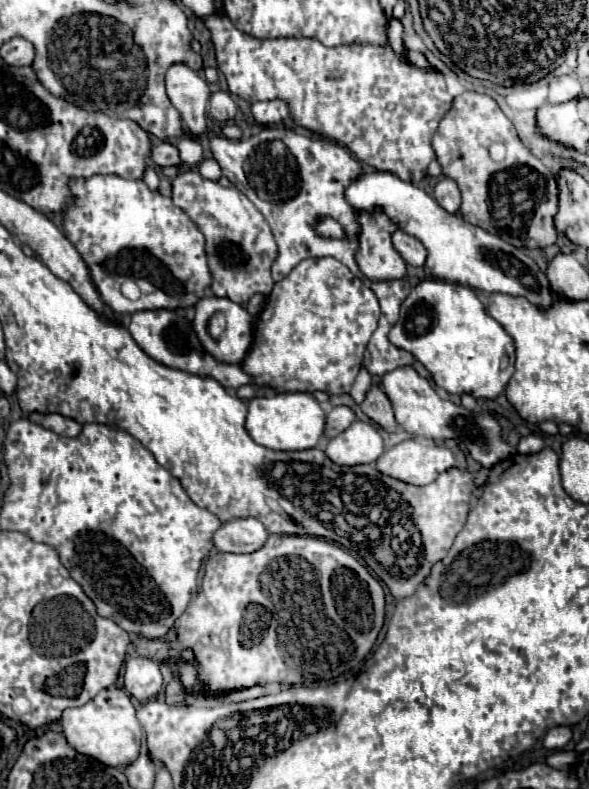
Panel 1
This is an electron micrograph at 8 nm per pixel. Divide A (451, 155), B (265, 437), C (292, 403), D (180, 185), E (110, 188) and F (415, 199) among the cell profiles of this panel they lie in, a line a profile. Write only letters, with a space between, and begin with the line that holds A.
A
B C
D
E
F

